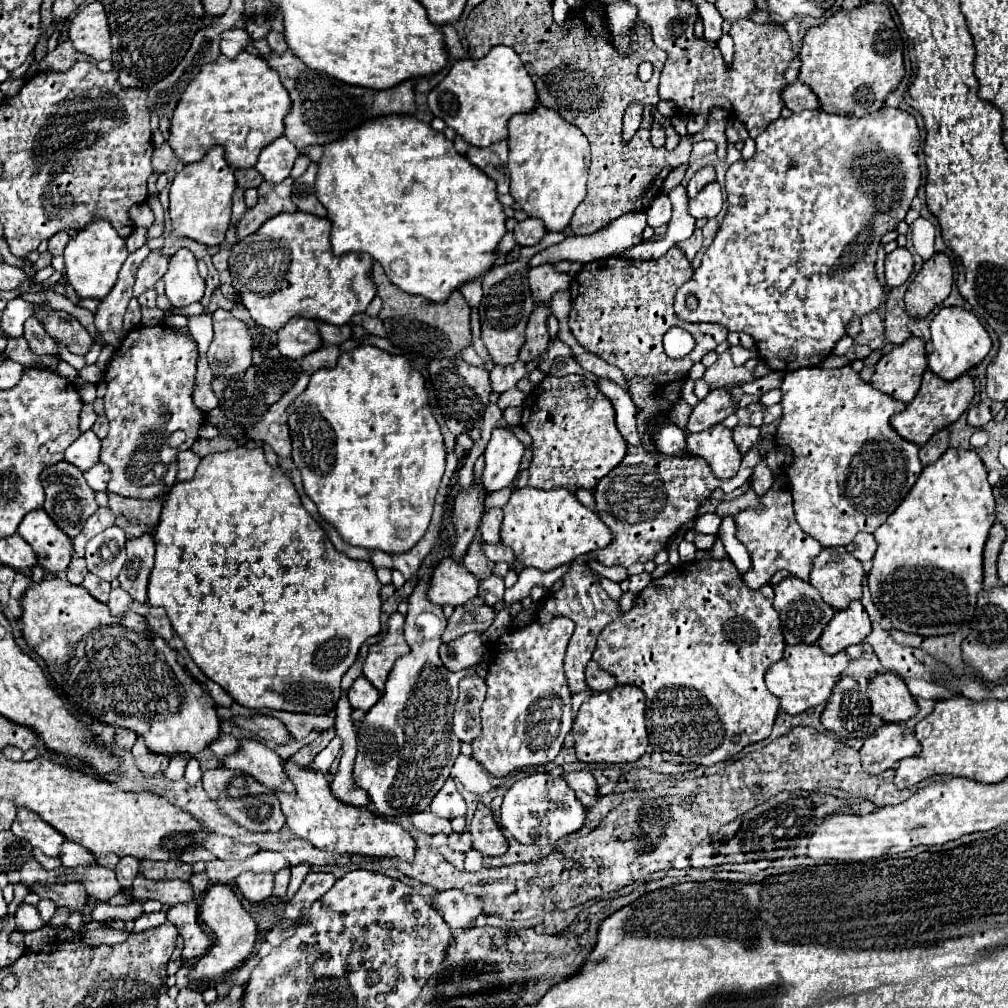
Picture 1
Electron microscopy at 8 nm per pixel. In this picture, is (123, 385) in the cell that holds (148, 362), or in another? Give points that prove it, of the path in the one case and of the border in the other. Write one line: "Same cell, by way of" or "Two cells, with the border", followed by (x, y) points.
Same cell, by way of (123, 384)

